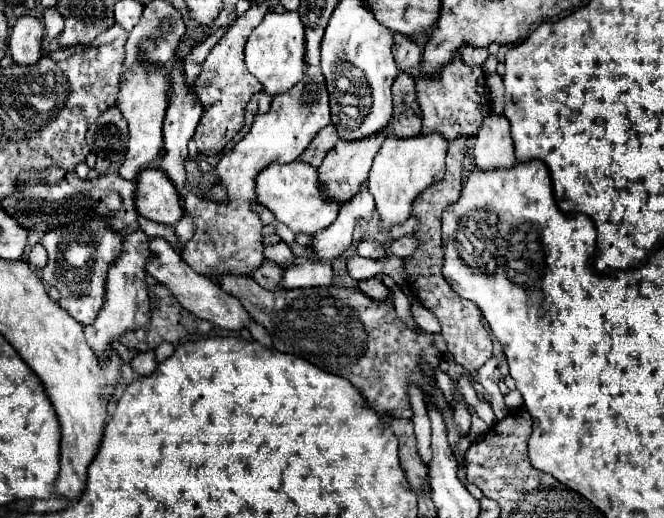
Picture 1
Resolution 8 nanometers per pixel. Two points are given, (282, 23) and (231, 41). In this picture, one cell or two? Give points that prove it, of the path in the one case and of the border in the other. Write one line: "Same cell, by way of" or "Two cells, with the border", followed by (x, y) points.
Two cells, with the border (263, 91), (262, 84), (248, 72), (244, 48), (248, 38), (262, 23), (264, 16), (266, 16), (270, 8)

